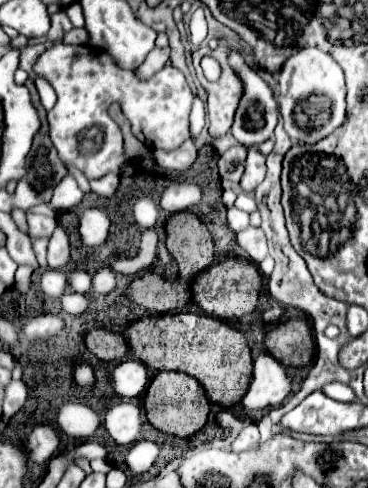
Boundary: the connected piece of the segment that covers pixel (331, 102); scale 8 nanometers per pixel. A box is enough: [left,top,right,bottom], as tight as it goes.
[278,47,346,145]

